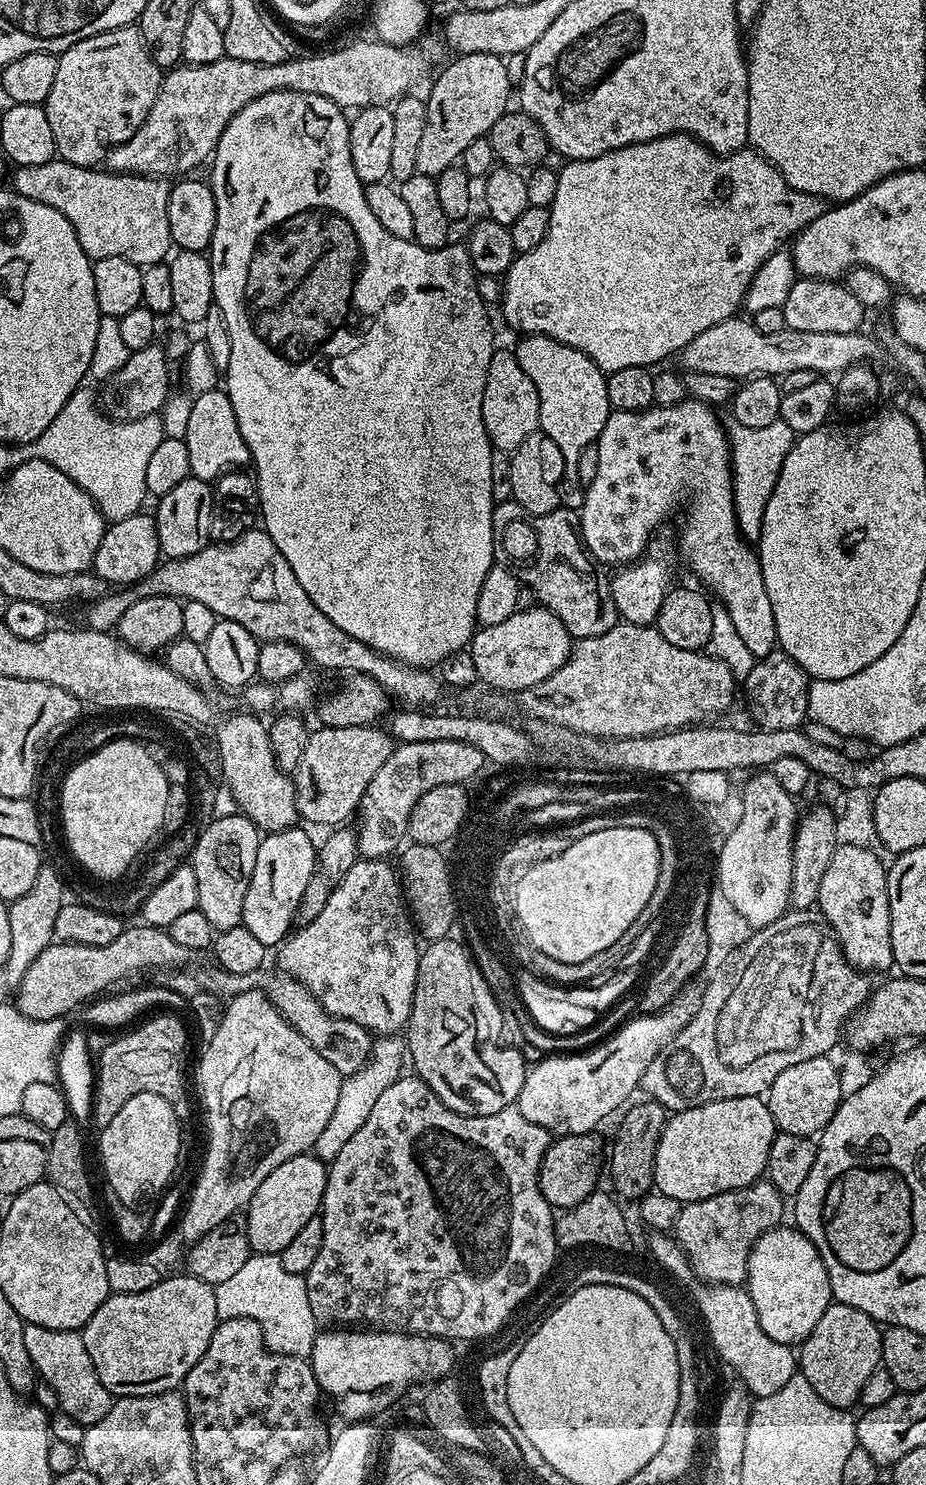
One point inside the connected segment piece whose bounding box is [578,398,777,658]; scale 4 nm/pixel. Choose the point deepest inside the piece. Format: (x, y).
(647, 463)

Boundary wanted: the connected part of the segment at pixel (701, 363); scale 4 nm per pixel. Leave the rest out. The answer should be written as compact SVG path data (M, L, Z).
M739 315L729 320L718 322L718 326L710 326L710 330L702 330L678 353L678 361L688 372L702 374L722 374L726 378L740 382L754 376L771 376L779 378L794 370L814 370L821 377L828 378L833 374L844 372L861 363L864 356L881 355L882 348L863 331L850 334L813 334L802 330L795 332L785 328L778 334L762 334L753 326L751 319L740 320Z

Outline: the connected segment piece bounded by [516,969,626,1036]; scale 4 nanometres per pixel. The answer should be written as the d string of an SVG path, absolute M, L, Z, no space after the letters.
M619 969L614 978L591 986L559 986L544 981L532 972L521 971L516 978L518 997L527 1017L540 1029L556 1034L574 1034L590 1027L614 1002L620 1000L622 992L622 976L626 976Z

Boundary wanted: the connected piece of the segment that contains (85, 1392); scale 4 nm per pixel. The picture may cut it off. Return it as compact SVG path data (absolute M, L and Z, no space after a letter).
M25 1324L24 1341L26 1350L30 1353L30 1362L34 1362L36 1367L37 1377L45 1380L53 1388L54 1394L58 1394L60 1412L63 1415L66 1414L70 1419L77 1420L80 1426L102 1422L102 1418L106 1418L106 1410L110 1410L114 1397L111 1392L106 1390L106 1386L102 1386L102 1382L98 1378L98 1370L94 1370L94 1362L90 1362L90 1354L86 1354L86 1342L79 1331L50 1330L46 1326Z

